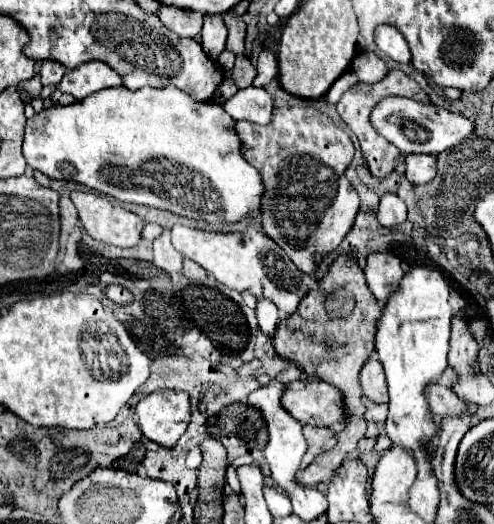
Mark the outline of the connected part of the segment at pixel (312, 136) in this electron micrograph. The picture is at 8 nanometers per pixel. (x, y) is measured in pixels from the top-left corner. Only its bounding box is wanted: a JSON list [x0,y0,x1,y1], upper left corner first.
[235,107,359,273]

